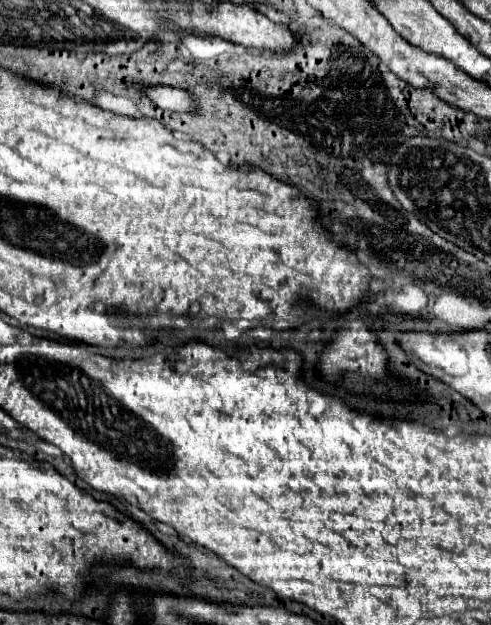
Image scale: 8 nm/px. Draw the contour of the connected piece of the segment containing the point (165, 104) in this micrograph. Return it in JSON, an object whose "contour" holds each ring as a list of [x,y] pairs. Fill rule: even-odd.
{"contour":[[[148,86],[146,92],[160,108],[176,110],[176,112],[188,112],[194,108],[190,94],[186,94],[184,90],[176,90],[170,86]]]}

